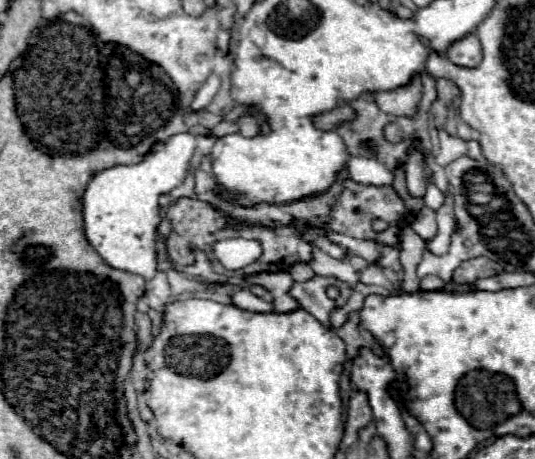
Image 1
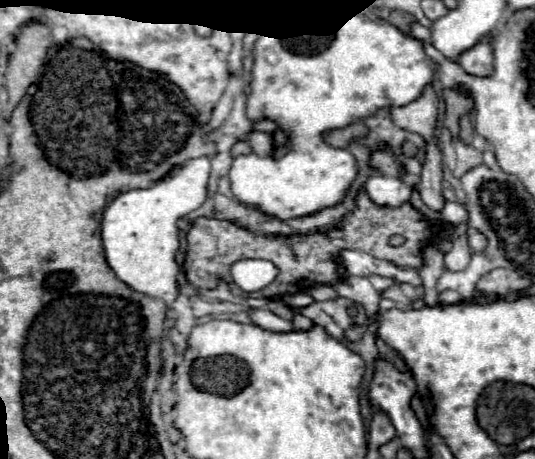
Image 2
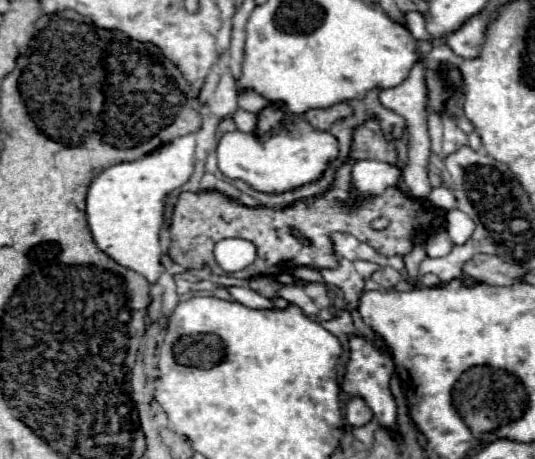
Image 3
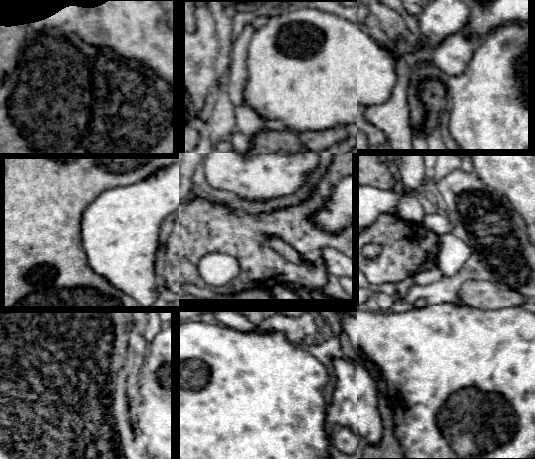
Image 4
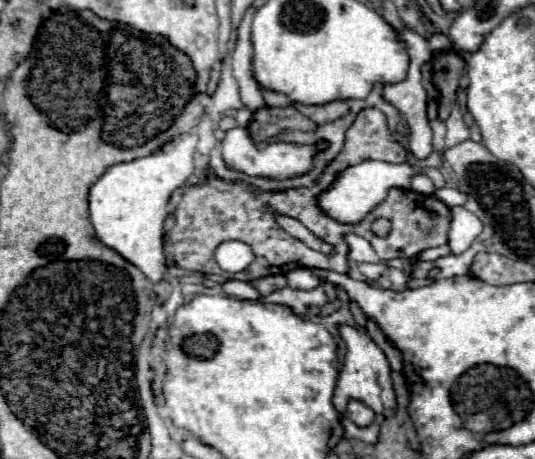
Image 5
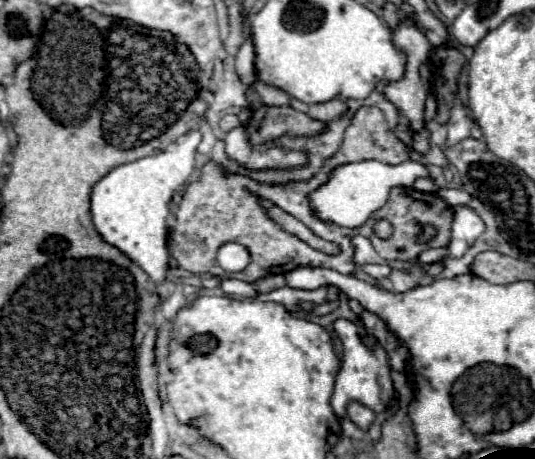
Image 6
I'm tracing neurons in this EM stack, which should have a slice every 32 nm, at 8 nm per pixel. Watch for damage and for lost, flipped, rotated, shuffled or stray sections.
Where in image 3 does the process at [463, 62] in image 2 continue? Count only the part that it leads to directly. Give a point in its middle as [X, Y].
[467, 43]

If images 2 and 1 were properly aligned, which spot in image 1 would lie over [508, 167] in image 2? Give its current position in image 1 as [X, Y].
[493, 154]

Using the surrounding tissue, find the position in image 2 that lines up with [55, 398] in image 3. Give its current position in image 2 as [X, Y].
[78, 425]

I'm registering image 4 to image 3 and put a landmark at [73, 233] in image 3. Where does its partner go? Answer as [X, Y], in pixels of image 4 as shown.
[66, 257]

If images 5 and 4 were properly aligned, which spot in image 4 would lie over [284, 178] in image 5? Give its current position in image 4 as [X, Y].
[269, 192]

